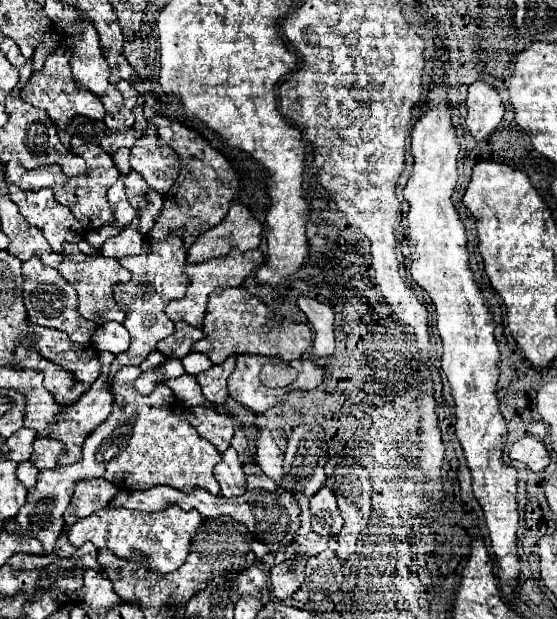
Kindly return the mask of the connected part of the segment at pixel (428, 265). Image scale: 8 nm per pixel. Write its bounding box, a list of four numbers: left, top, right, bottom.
[404,63,520,601]

